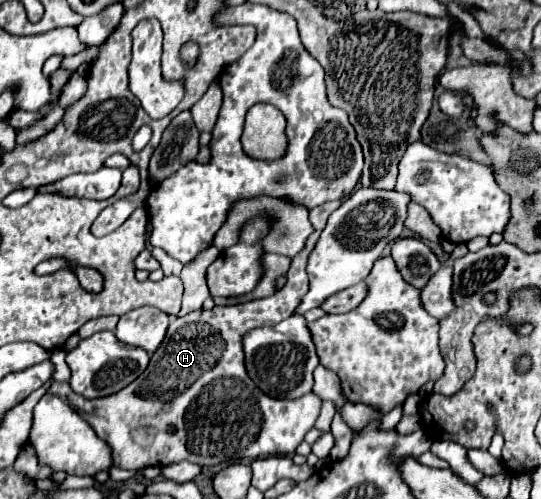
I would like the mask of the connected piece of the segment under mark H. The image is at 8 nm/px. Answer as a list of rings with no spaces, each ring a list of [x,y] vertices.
[[[318,232],[310,234],[302,252],[292,258],[292,266],[288,270],[286,286],[274,296],[236,304],[236,306],[214,306],[212,310],[196,310],[186,314],[184,318],[172,318],[164,342],[152,354],[148,368],[140,378],[122,388],[116,394],[106,398],[86,400],[76,394],[68,382],[52,382],[52,394],[66,394],[68,404],[92,426],[92,430],[106,440],[114,450],[114,466],[126,470],[140,470],[144,466],[168,466],[178,464],[180,460],[188,460],[200,466],[216,466],[224,462],[236,462],[244,458],[264,458],[264,456],[292,456],[298,444],[304,440],[306,432],[314,426],[322,400],[316,394],[306,394],[296,400],[276,400],[256,390],[244,370],[244,352],[242,352],[242,336],[262,326],[274,326],[286,318],[290,318],[300,304],[300,298],[308,292],[308,274],[306,260],[316,246]]]

